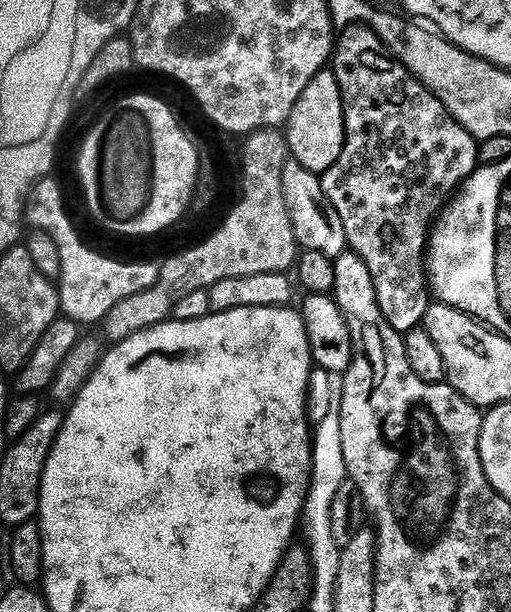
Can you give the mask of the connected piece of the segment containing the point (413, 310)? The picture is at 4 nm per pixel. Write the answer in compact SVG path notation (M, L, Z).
M378 33L371 36L371 49L361 55L361 67L365 65L365 71L371 71L371 89L369 73L363 79L363 85L367 81L367 95L371 91L371 101L353 101L353 107L359 107L359 117L371 117L371 261L367 266L375 280L375 295L382 320L401 335L406 335L428 320L433 293L429 288L425 254L433 226L452 198L480 168L481 145L465 126L448 113L435 94L392 54Z

